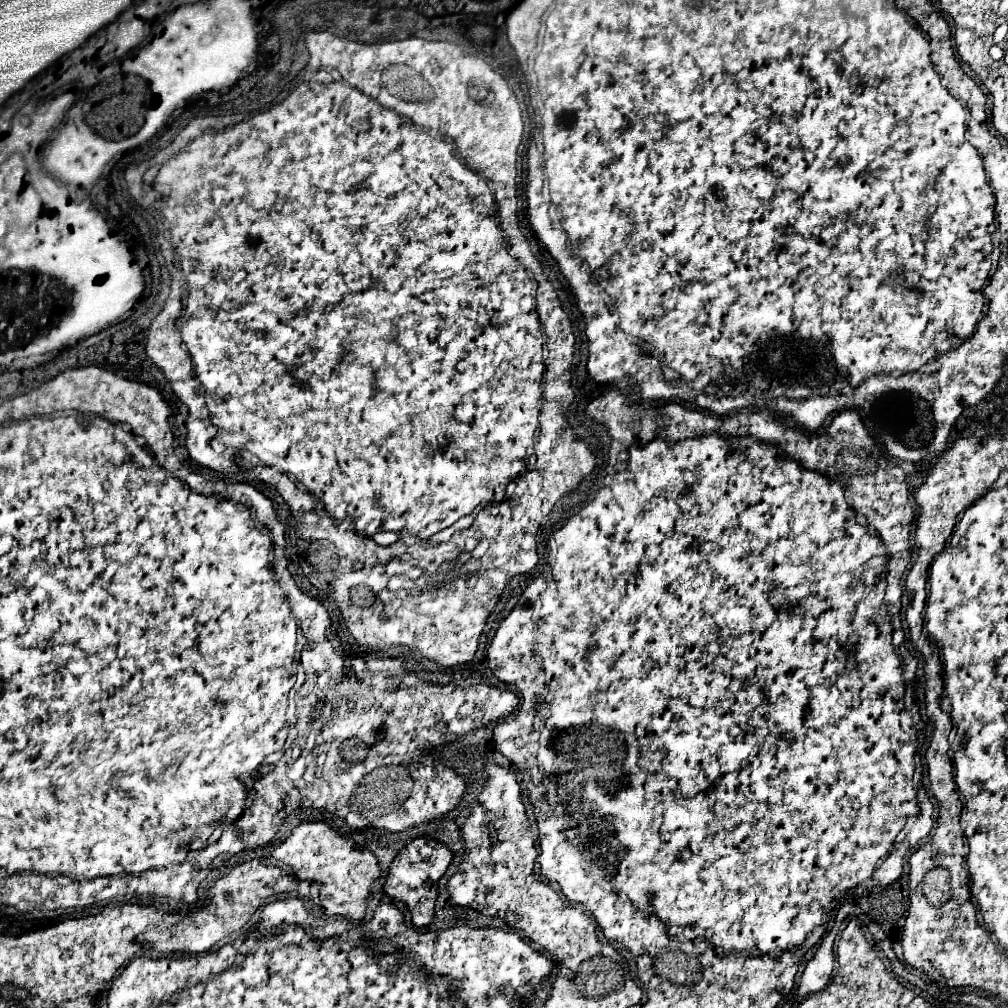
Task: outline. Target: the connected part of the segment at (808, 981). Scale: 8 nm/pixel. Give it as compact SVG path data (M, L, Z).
M835 929L829 931L822 938L814 958L806 964L806 968L800 976L800 984L798 984L798 996L800 998L806 998L806 996L816 994L816 992L826 988L826 984L832 976L832 970L834 970L833 945L837 934L838 931Z

